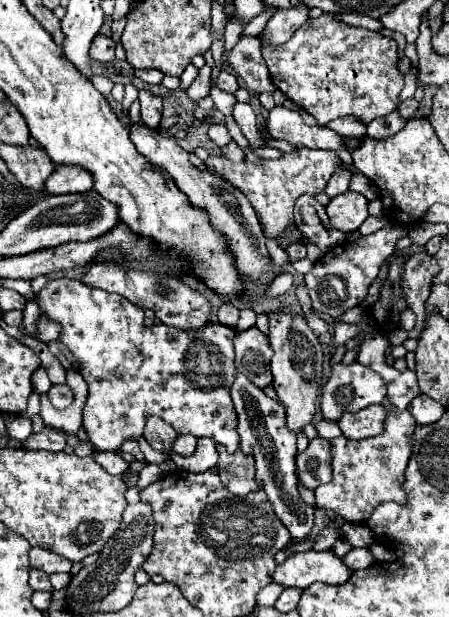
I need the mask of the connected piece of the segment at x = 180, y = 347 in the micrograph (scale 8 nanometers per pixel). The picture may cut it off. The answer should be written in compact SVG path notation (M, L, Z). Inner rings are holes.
M52 279L40 293L36 303L40 311L62 325L60 341L74 353L80 363L80 373L88 383L88 401L84 405L84 429L94 449L118 451L124 439L138 439L144 433L148 415L158 415L170 423L178 433L194 437L210 437L222 443L228 453L234 453L240 445L236 431L238 417L230 399L230 385L234 381L234 329L210 323L204 329L180 331L166 325L144 325L144 311L116 293L102 289L90 289L78 279Z

